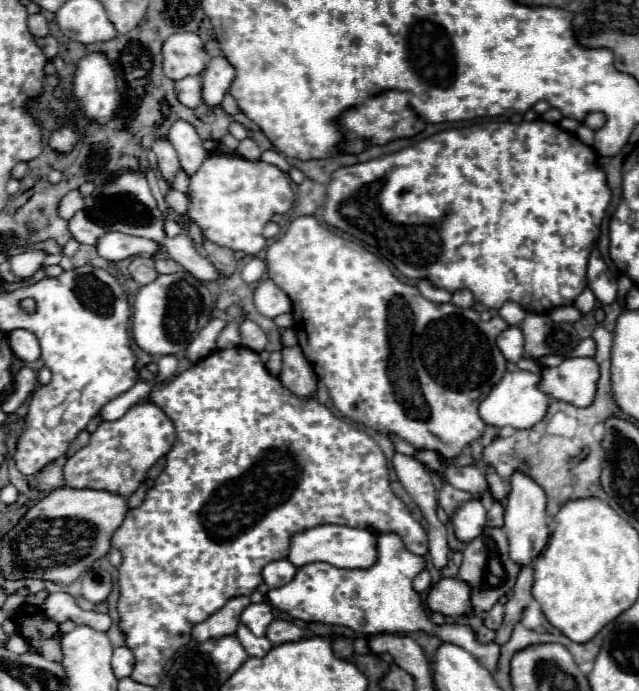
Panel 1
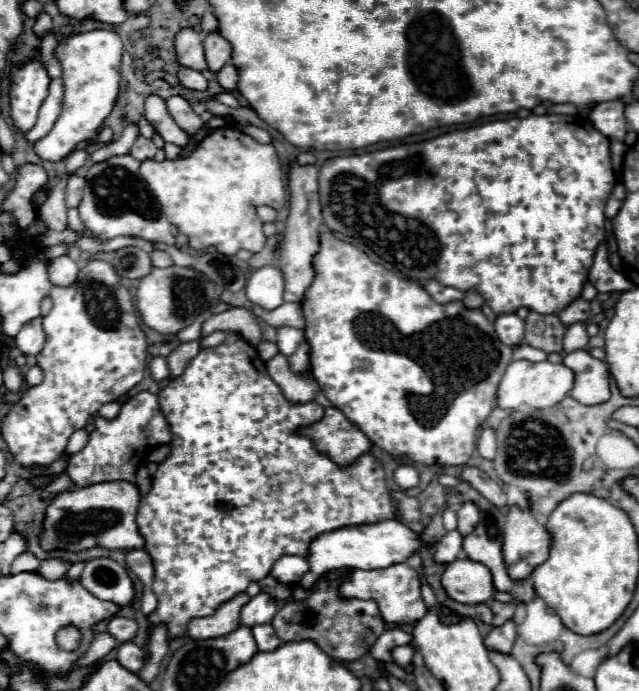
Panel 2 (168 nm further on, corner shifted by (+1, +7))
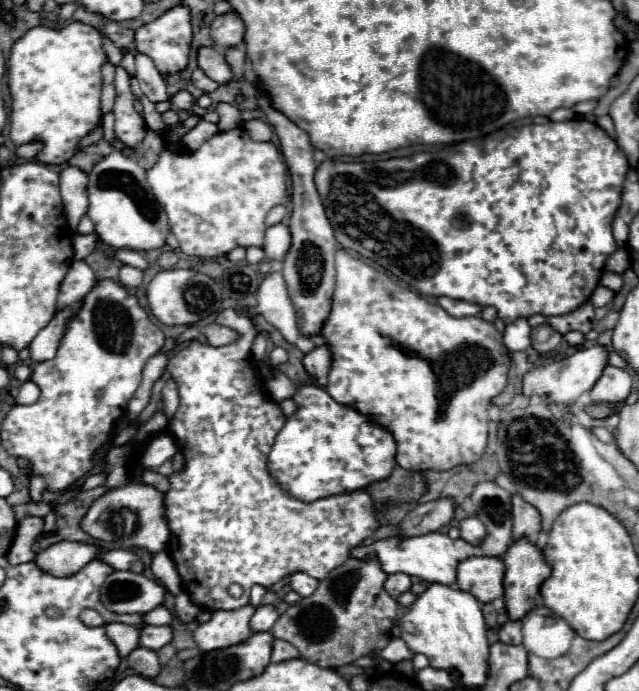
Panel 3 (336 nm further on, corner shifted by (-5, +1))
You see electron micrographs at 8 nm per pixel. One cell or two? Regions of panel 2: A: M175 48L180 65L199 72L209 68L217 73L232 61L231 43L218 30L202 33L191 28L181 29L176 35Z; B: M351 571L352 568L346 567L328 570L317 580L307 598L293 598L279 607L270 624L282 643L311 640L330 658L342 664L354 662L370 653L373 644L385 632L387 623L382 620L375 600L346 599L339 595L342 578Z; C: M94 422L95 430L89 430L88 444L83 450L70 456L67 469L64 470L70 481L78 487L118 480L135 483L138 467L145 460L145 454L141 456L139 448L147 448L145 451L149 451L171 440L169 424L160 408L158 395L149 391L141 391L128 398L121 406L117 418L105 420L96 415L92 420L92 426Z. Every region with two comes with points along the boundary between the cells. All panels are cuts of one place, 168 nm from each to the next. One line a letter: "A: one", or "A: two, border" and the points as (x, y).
A: two, border (204, 33), (202, 44), (204, 58), (208, 67)
B: one
C: one

